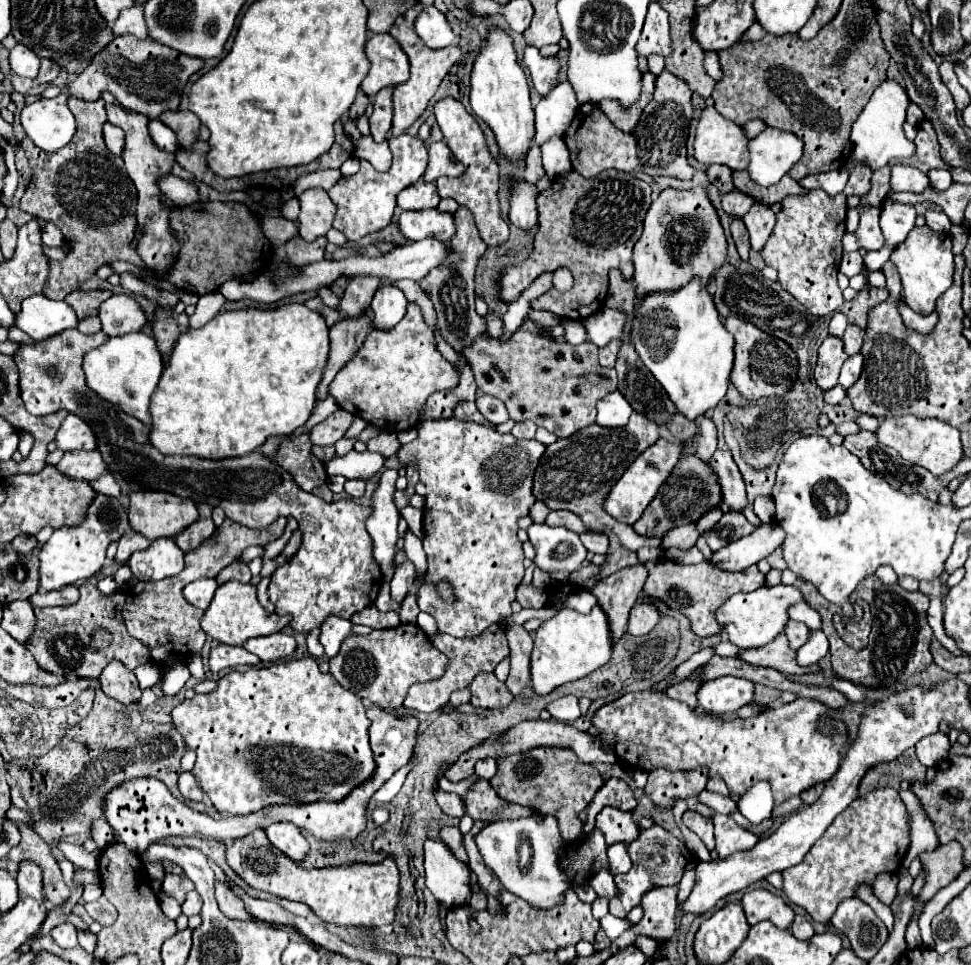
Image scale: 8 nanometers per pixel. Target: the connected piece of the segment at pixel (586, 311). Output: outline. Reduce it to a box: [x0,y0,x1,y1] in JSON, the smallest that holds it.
[498,170,650,320]

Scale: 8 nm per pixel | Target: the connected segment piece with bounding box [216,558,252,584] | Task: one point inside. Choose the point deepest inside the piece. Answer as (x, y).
(237, 570)

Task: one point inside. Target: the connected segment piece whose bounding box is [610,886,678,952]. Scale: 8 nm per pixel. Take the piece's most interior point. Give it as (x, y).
(659, 905)

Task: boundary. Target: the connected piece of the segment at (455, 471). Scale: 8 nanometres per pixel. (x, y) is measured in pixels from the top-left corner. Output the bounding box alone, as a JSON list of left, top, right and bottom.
[400,418,546,638]

